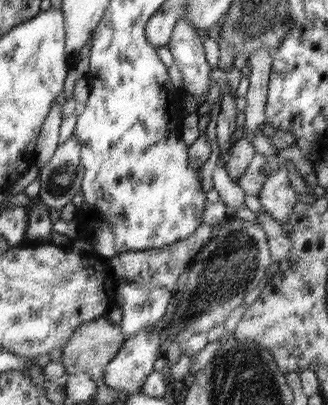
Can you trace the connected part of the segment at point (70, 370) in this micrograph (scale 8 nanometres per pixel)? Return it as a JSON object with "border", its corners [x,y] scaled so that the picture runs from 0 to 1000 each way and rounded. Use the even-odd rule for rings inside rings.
{"border":[[[326,783],[280,790],[250,800],[213,832],[210,847],[186,859],[186,896],[210,926],[268,921],[280,938],[311,948],[320,911],[366,874],[369,857],[381,852],[384,830],[357,802]]]}

